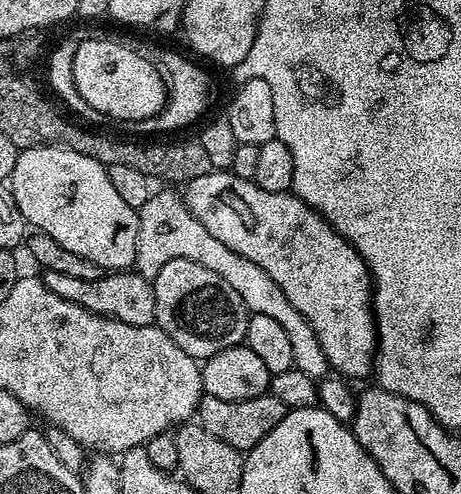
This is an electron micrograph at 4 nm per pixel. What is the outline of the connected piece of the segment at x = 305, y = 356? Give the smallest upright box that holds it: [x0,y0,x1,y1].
[215,242,327,378]

